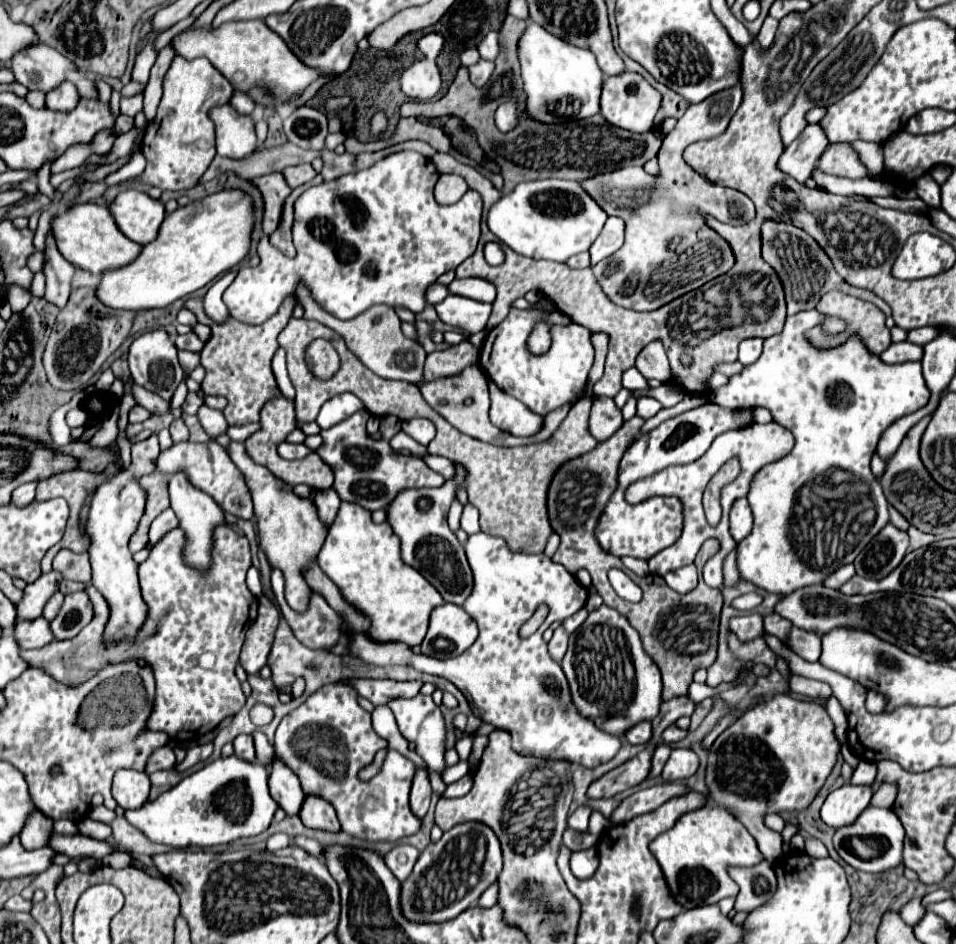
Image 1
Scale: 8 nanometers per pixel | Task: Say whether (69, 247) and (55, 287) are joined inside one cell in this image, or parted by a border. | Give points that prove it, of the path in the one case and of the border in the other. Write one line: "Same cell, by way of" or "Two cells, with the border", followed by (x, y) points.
Two cells, with the border (51, 229), (59, 247), (59, 252), (75, 265), (76, 271), (71, 283), (72, 290)

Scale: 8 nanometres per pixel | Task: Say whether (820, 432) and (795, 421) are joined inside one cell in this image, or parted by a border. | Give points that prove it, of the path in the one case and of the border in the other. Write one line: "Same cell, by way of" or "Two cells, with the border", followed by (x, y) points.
Same cell, by way of (806, 430)

